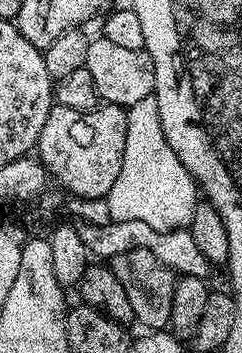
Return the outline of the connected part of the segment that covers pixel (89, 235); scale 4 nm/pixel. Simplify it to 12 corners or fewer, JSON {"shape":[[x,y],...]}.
{"shape":[[142,220],[79,227],[104,260],[146,248],[177,275],[213,273],[194,236]]}

